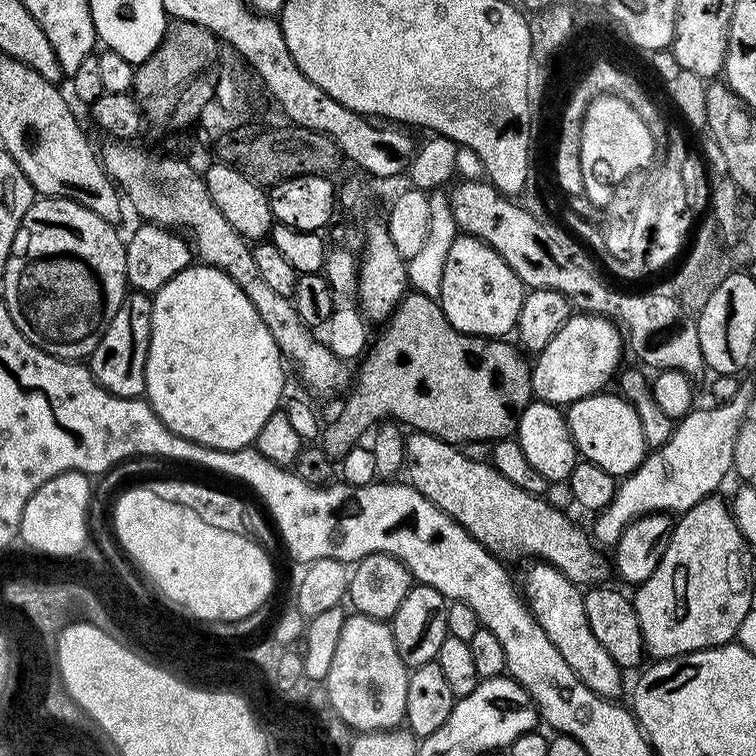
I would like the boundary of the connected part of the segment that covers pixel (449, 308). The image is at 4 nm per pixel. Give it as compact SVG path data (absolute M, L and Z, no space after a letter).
M457 235L446 255L438 297L440 309L454 330L471 336L507 337L518 322L525 291L518 274L506 266L489 244L482 243L477 236Z

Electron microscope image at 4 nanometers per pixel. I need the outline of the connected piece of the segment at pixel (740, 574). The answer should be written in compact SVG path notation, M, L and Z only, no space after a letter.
M716 494L707 496L681 513L673 525L670 542L656 570L646 583L635 589L636 594L632 596L644 647L651 659L668 659L731 643L739 635L746 614L753 609L748 562L750 550L737 528L727 501L718 497Z

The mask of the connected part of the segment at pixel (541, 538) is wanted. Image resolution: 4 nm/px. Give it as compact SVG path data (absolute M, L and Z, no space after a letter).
M413 431L404 442L404 463L406 465L406 480L412 487L434 502L452 520L456 520L468 531L475 540L493 554L501 557L508 556L536 556L537 561L549 564L558 569L569 581L577 586L596 586L603 583L610 564L598 552L600 551L591 537L586 535L564 514L560 508L547 504L544 496L526 494L514 482L502 478L498 470L493 468L487 459L475 460L467 456L467 451L461 450L455 444L447 444L425 432Z

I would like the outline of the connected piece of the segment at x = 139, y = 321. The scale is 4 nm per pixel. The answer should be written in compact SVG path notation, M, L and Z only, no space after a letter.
M128 290L124 293L118 314L106 326L98 346L92 351L92 376L102 387L115 396L135 400L145 395L146 358L150 350L152 333L152 296L146 292Z

